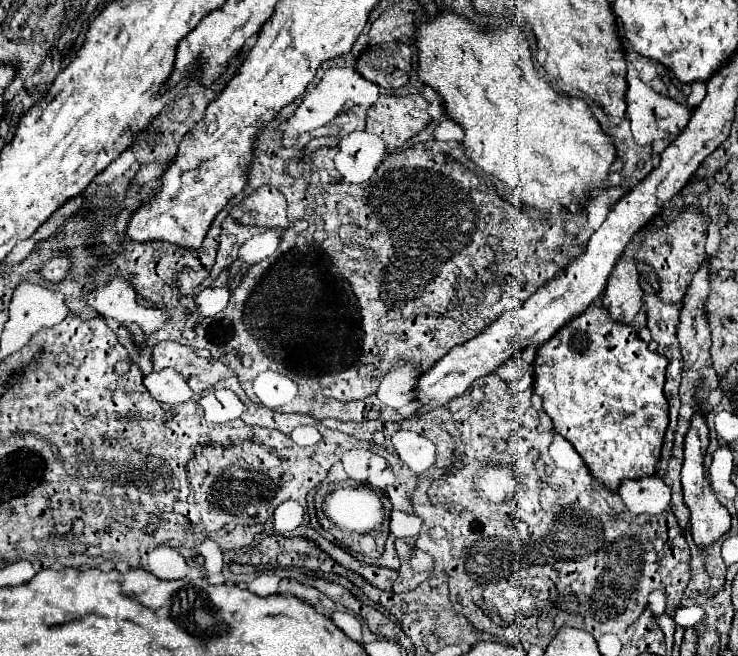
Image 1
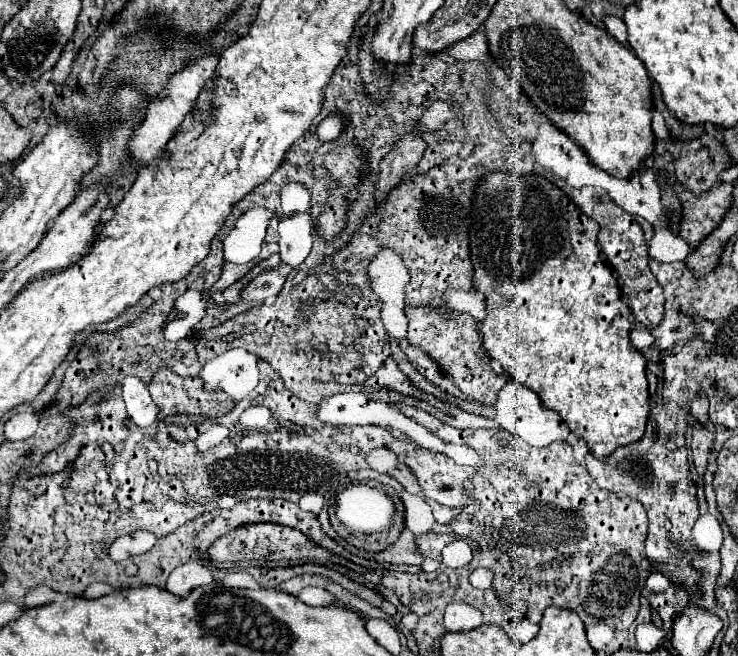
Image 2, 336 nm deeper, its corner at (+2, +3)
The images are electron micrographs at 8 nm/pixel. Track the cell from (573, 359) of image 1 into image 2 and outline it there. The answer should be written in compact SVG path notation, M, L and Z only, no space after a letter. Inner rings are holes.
M511 173L487 175L475 189L471 215L473 215L473 225L471 225L469 237L471 237L471 261L475 267L473 285L477 291L485 295L485 301L487 301L487 317L481 323L481 335L483 335L483 347L489 353L489 357L499 361L505 373L509 373L515 381L533 389L547 409L557 411L561 419L569 425L571 433L581 437L587 443L593 457L597 457L599 461L607 459L607 455L611 455L615 447L625 447L627 443L639 441L645 433L647 415L651 411L649 409L651 401L647 391L647 359L641 351L637 351L631 345L631 339L629 339L631 323L627 321L627 317L631 315L631 309L621 301L621 291L619 291L617 279L613 277L613 271L599 257L599 247L597 247L599 225L589 217L585 217L581 209L559 187L555 187L551 181L547 181L541 175L531 175L531 177L513 177Z

